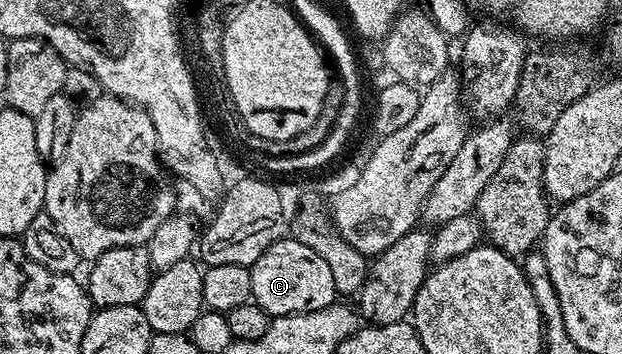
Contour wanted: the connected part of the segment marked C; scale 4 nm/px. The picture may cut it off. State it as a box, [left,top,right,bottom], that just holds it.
[249,235,339,318]

